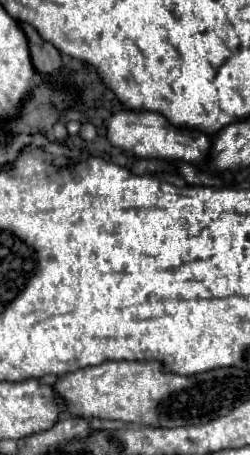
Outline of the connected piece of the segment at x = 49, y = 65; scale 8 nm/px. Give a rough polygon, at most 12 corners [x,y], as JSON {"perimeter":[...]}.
{"perimeter":[[20,23],[30,43],[32,65],[50,75],[62,65],[58,49],[38,31]]}

